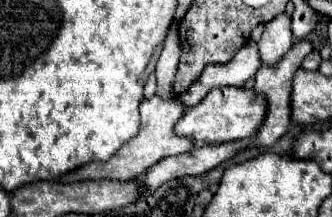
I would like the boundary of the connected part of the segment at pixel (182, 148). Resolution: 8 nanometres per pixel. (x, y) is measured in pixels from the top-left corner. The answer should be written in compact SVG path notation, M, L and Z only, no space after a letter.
M154 95L152 99L144 99L140 103L140 115L142 115L142 127L140 133L130 139L124 147L118 149L118 153L114 157L110 157L108 161L94 161L88 163L68 175L64 175L60 181L64 183L74 183L74 181L86 181L86 179L100 179L100 177L112 177L112 179L138 179L140 175L146 173L146 169L150 169L154 163L158 163L164 157L172 157L172 155L180 155L186 153L194 147L194 141L188 137L180 137L174 131L174 125L180 121L180 117L184 115L184 105L180 103L180 99L162 99L158 95Z

